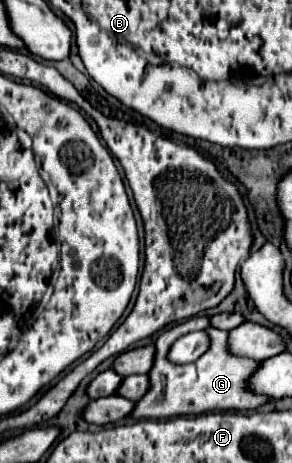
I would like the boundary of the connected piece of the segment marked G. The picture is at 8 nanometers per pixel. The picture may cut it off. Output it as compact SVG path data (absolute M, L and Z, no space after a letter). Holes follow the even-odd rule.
M199 315L191 317L187 321L177 323L173 329L161 333L155 341L157 355L155 365L149 373L151 387L145 393L143 399L137 401L135 411L131 413L131 419L171 419L171 417L187 417L187 415L203 415L209 411L255 411L275 399L265 399L265 395L253 395L249 391L249 375L261 367L261 361L245 359L239 355L233 355L229 351L229 333L221 329L207 329L209 317ZM207 329L211 337L211 347L205 355L201 355L195 363L189 365L175 365L167 359L167 353L171 345L185 333Z

